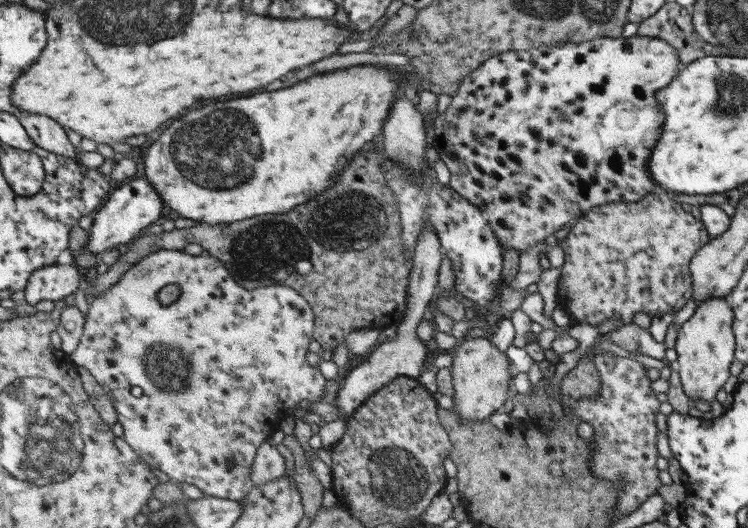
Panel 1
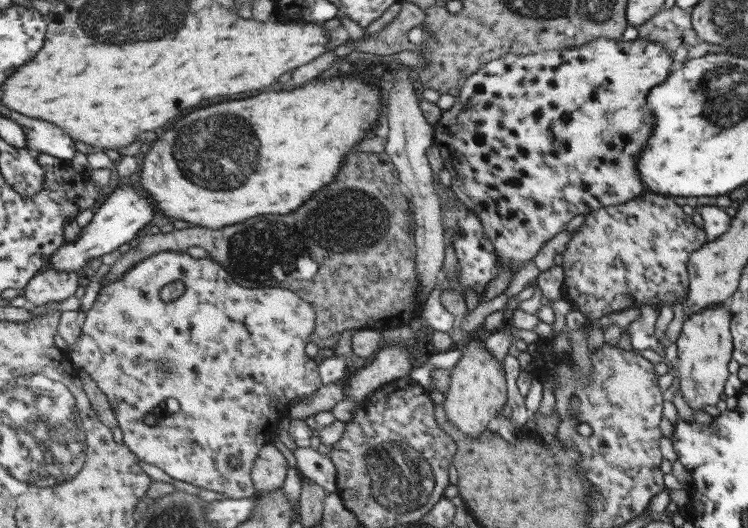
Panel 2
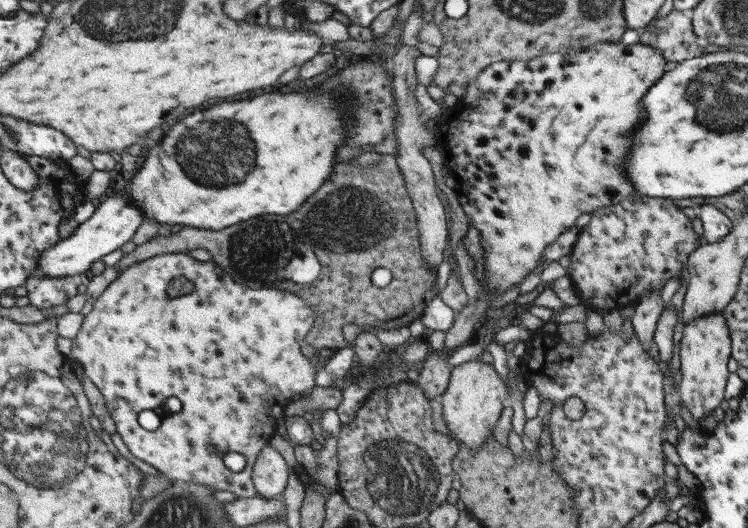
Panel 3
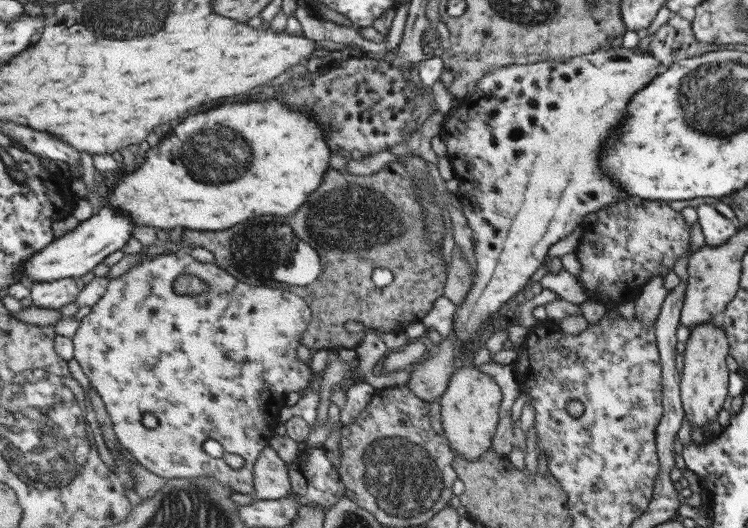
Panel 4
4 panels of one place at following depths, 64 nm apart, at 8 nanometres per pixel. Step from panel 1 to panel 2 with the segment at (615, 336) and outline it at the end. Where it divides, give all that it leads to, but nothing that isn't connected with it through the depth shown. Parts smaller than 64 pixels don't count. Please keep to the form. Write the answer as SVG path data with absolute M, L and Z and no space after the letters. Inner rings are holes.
M647 302L647 304L637 306L637 308L639 308L639 318L633 320L627 328L627 336L629 336L631 346L637 348L639 352L645 350L645 348L651 348L651 350L655 350L657 354L663 356L663 346L655 338L655 322L657 322L661 306Z

